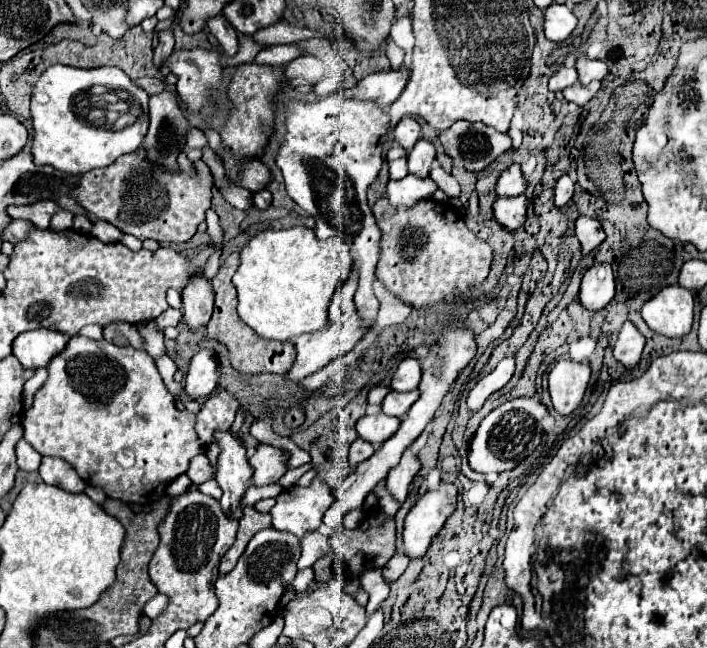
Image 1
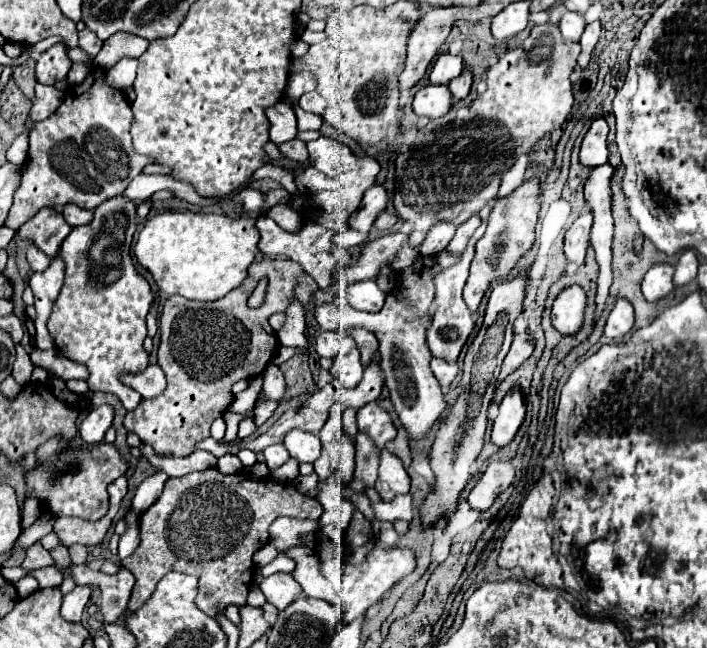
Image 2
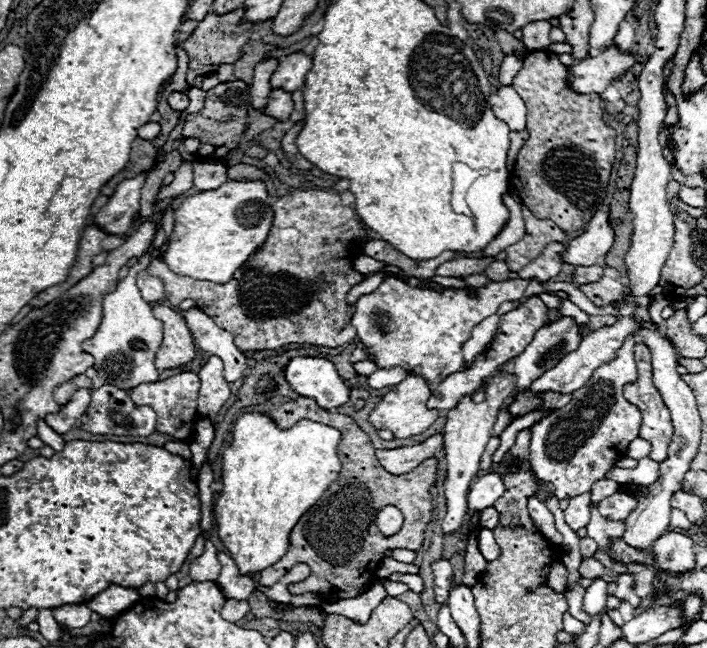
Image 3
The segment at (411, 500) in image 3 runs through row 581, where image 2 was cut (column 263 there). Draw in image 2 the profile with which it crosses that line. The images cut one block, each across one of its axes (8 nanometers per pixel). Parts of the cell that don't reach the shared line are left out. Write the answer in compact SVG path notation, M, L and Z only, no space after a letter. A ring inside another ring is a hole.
M264 258L260 262L254 262L250 266L248 280L244 280L242 286L234 288L234 292L228 292L222 300L190 302L184 296L170 296L160 316L160 348L158 348L158 364L166 374L168 386L162 396L154 400L142 400L134 412L126 414L124 418L126 430L136 432L144 444L150 444L156 452L168 456L188 456L190 452L194 452L196 444L210 436L212 422L218 416L222 416L232 404L232 384L242 378L250 380L262 376L262 372L272 362L272 352L278 350L278 338L268 318L276 312L284 312L290 306L290 302L296 298L294 288L304 274L306 272L292 260ZM262 278L268 278L268 296L260 308L252 310L248 308L246 302Z

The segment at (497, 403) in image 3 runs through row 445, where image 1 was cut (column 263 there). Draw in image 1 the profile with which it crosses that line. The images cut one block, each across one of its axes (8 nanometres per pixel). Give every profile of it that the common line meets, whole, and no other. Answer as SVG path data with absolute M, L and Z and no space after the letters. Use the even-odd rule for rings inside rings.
M258 444L256 454L250 456L250 466L254 470L252 484L256 486L268 486L278 482L286 468L286 454L278 448L272 448L268 444Z

